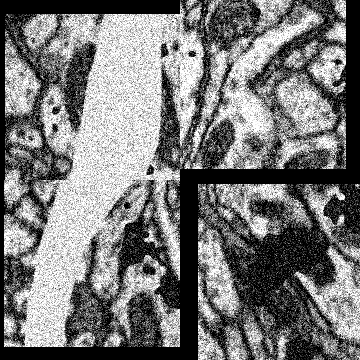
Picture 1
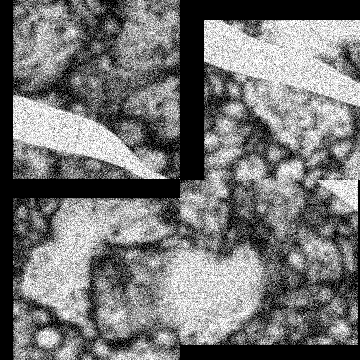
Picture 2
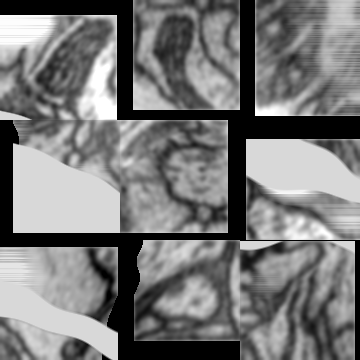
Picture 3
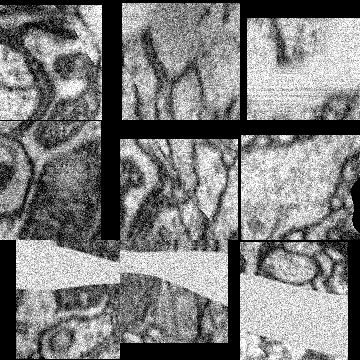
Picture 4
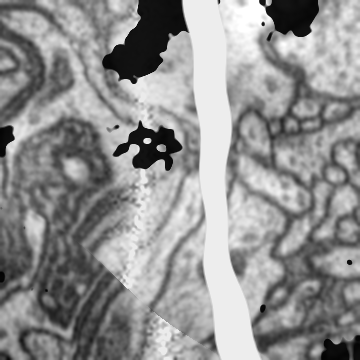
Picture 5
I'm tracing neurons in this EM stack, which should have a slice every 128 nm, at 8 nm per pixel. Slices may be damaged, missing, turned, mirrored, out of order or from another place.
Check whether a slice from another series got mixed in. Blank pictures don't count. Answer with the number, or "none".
2

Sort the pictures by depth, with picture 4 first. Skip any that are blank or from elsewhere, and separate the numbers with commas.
4, 5, 1, 3

